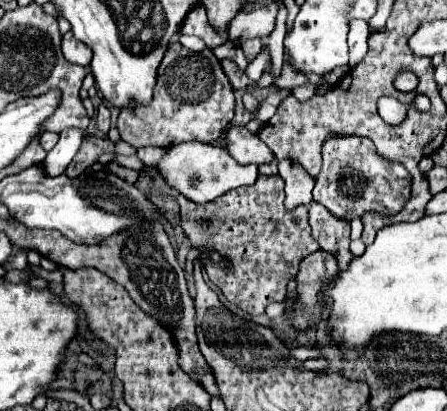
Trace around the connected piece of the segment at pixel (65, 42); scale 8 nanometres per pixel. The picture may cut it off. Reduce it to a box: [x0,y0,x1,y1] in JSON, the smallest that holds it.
[62,31,92,67]

